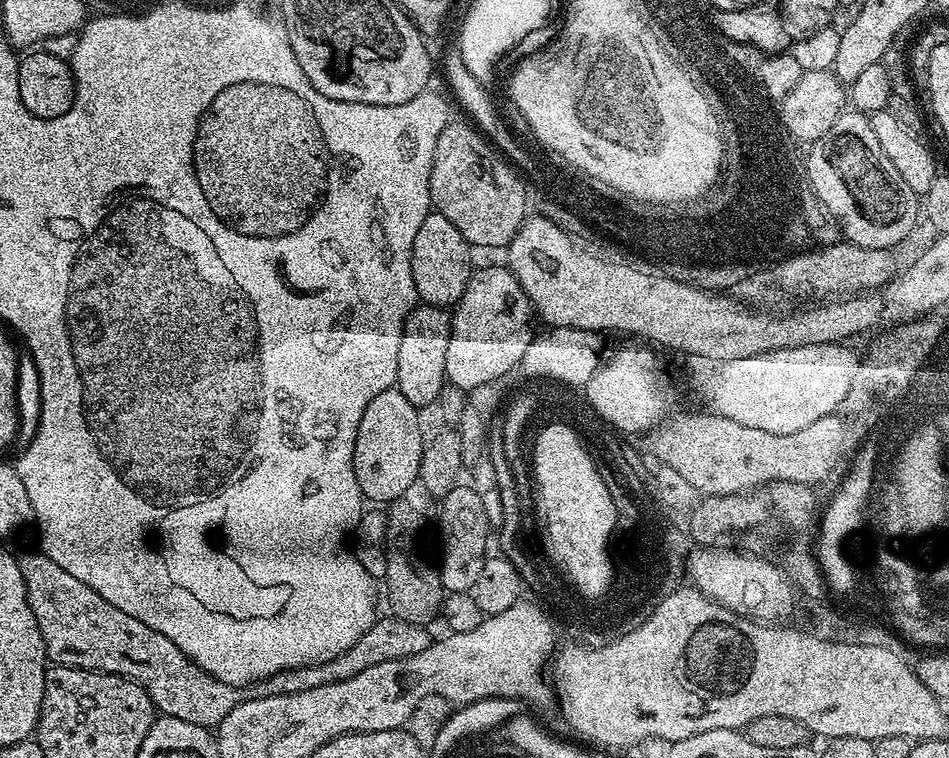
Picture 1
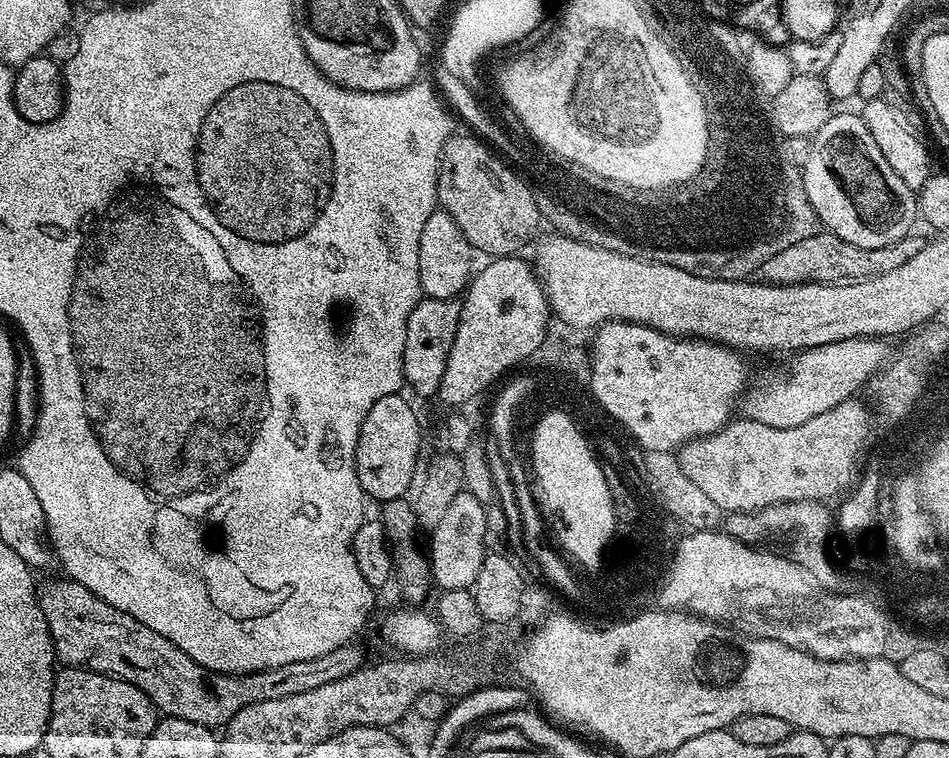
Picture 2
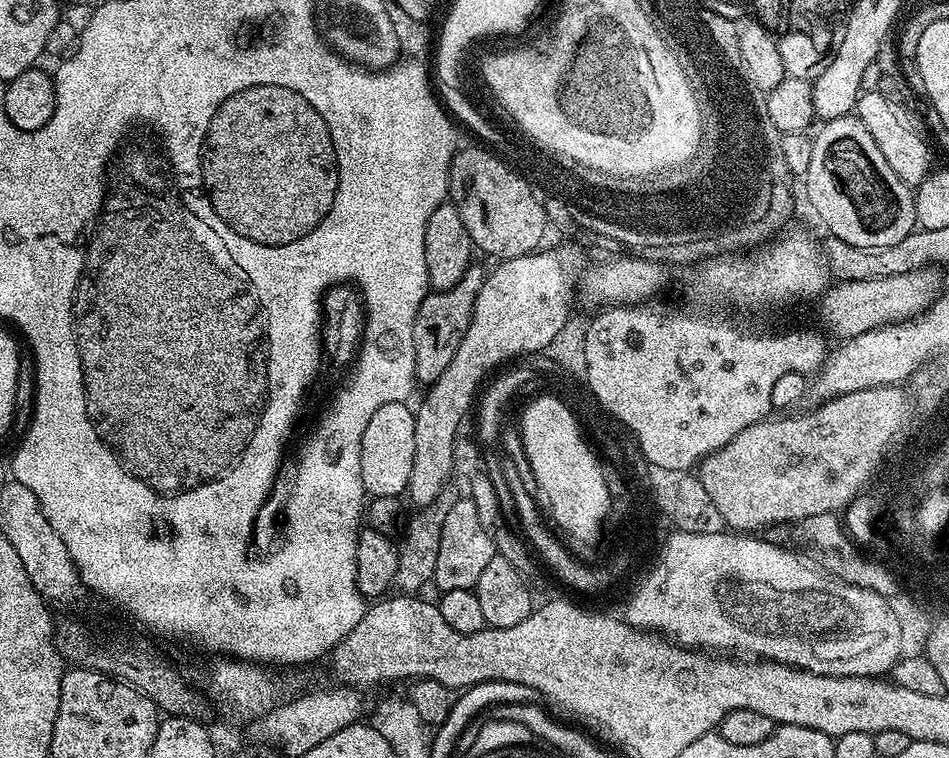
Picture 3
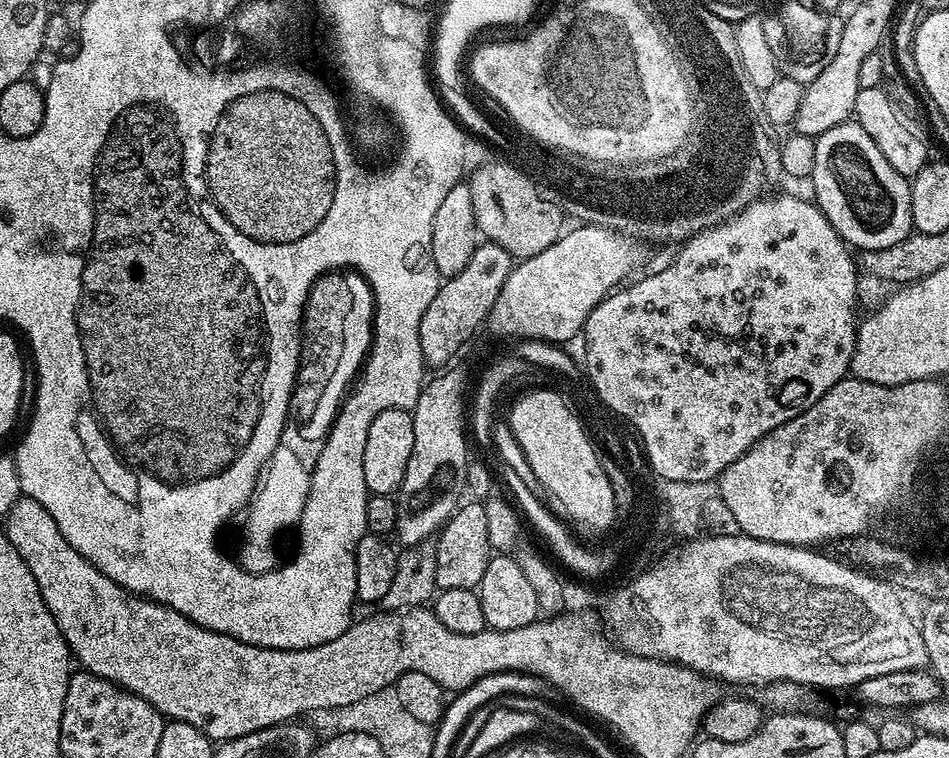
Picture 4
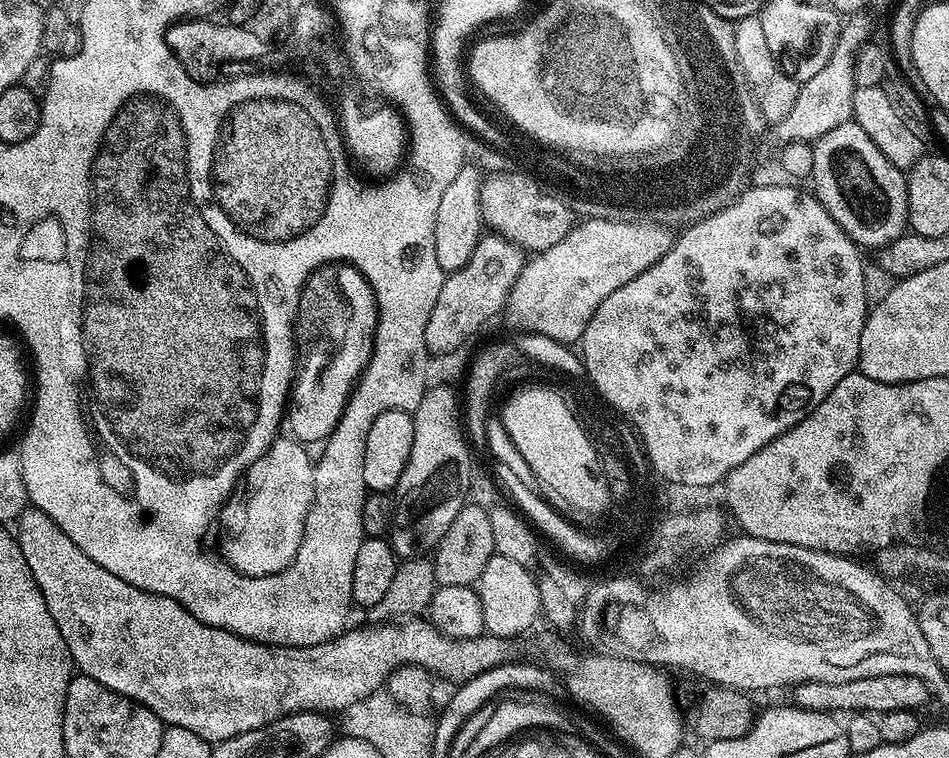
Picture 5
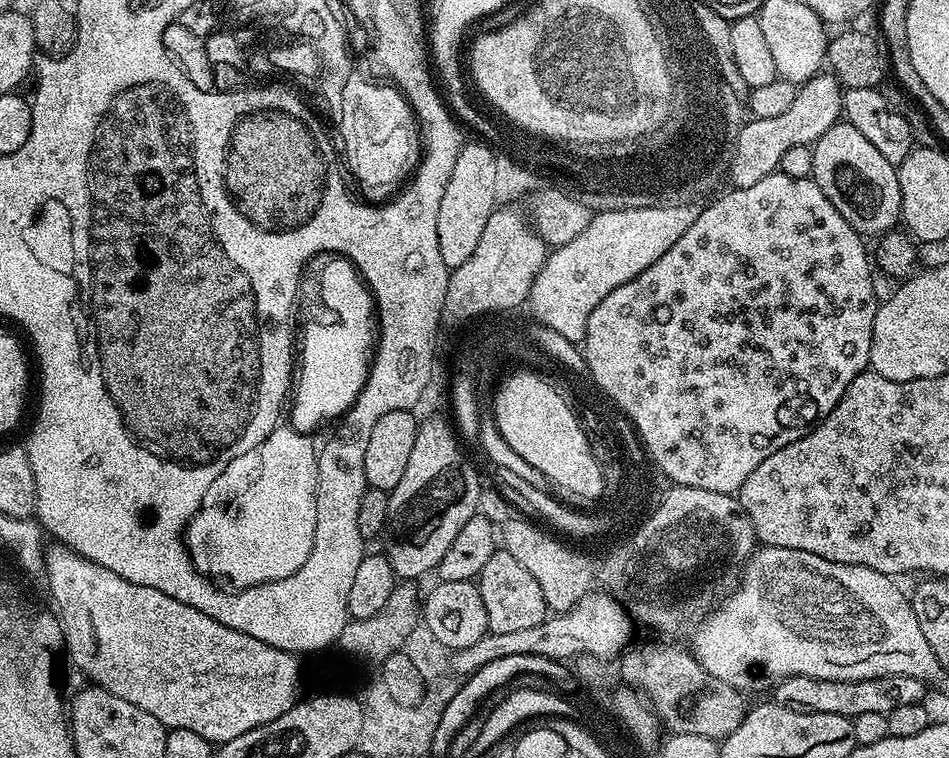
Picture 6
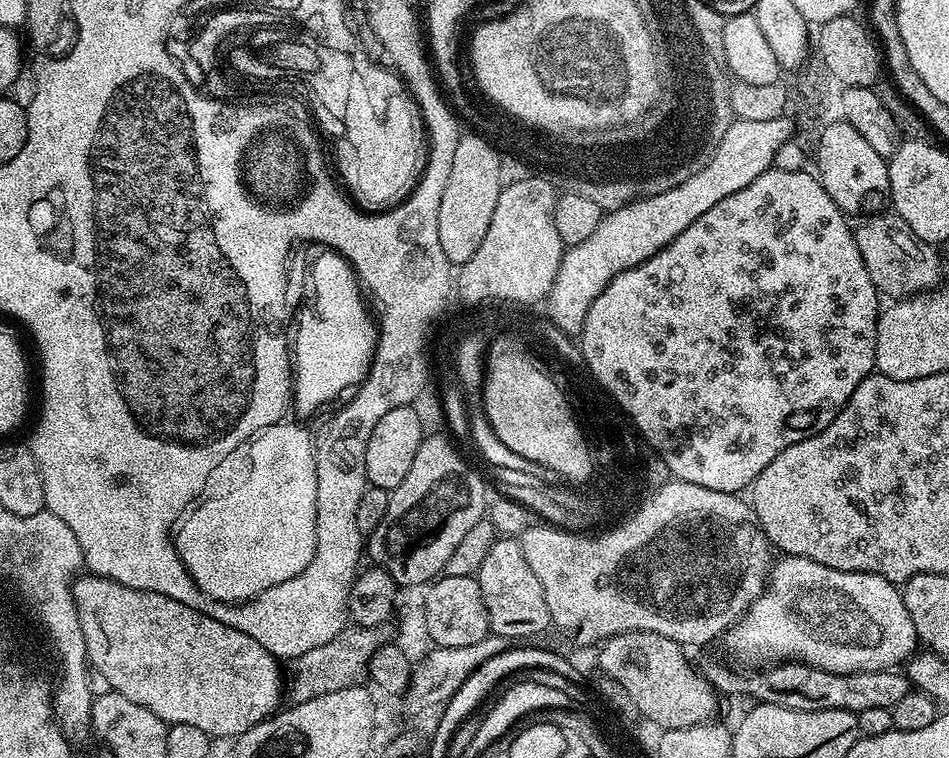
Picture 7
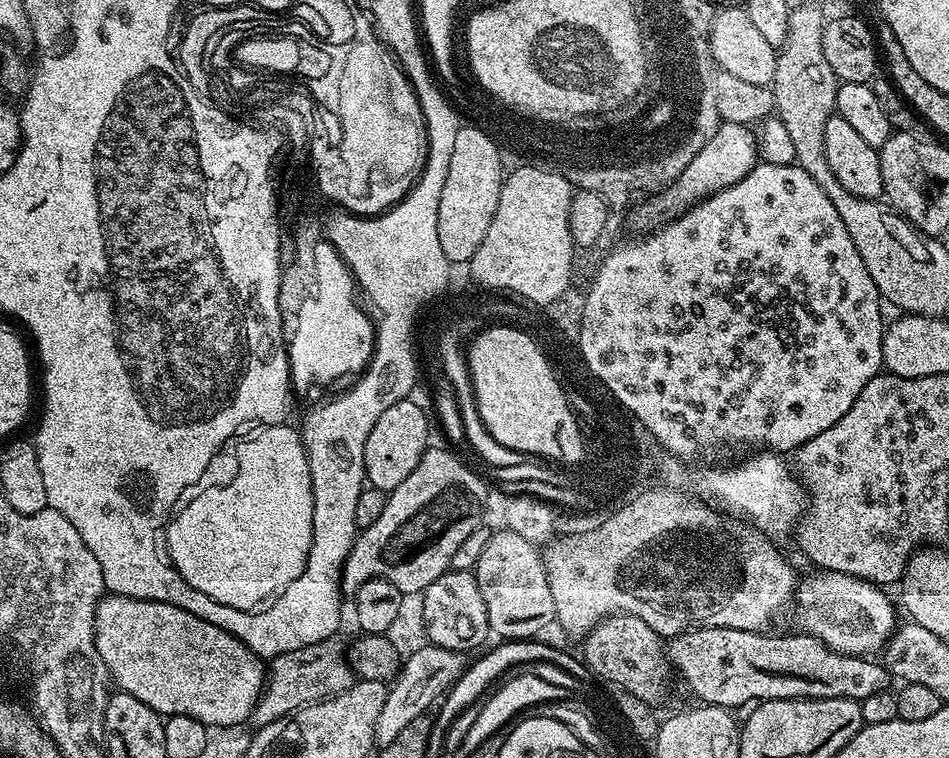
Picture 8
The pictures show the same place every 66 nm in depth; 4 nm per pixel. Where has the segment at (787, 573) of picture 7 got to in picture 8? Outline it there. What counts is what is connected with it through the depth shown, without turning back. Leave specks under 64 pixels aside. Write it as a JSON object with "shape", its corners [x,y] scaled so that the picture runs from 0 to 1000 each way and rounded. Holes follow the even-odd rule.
{"shape":[[[868,755],[842,766],[843,802],[847,806],[846,832],[852,839],[893,865],[922,867],[930,861],[941,834],[946,827],[945,798],[935,786],[930,774],[916,765],[905,765],[886,755]]]}

